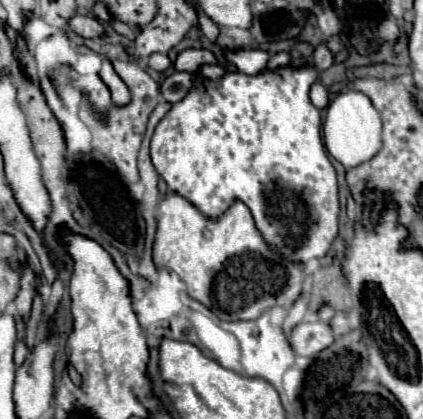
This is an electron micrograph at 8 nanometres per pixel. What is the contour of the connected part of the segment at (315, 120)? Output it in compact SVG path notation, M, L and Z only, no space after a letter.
M322 43L314 51L312 65L306 65L306 67L290 67L288 65L288 67L278 67L274 71L262 71L262 73L258 73L254 77L244 75L240 71L228 71L228 75L224 75L218 81L210 81L210 79L198 77L194 81L194 87L188 91L188 95L180 103L174 103L174 107L158 123L158 127L154 131L154 137L152 137L152 147L150 147L152 163L156 167L156 171L162 175L162 179L168 183L168 189L180 193L184 199L188 199L192 205L196 205L206 217L214 217L214 219L220 217L232 205L234 199L242 199L250 207L250 211L254 215L254 221L256 221L256 227L260 229L260 233L266 239L266 243L270 247L274 247L274 249L278 249L280 255L284 255L286 259L304 261L304 263L308 263L310 259L324 257L328 253L328 249L332 247L334 237L338 235L338 213L340 213L338 181L336 181L336 171L334 171L332 163L328 161L326 147L322 143L322 135L320 135L322 133L322 117L320 117L320 111L310 103L308 91L310 91L310 85L314 81L318 81L320 73L326 71L332 63L334 63L334 57L332 57L330 49Z

